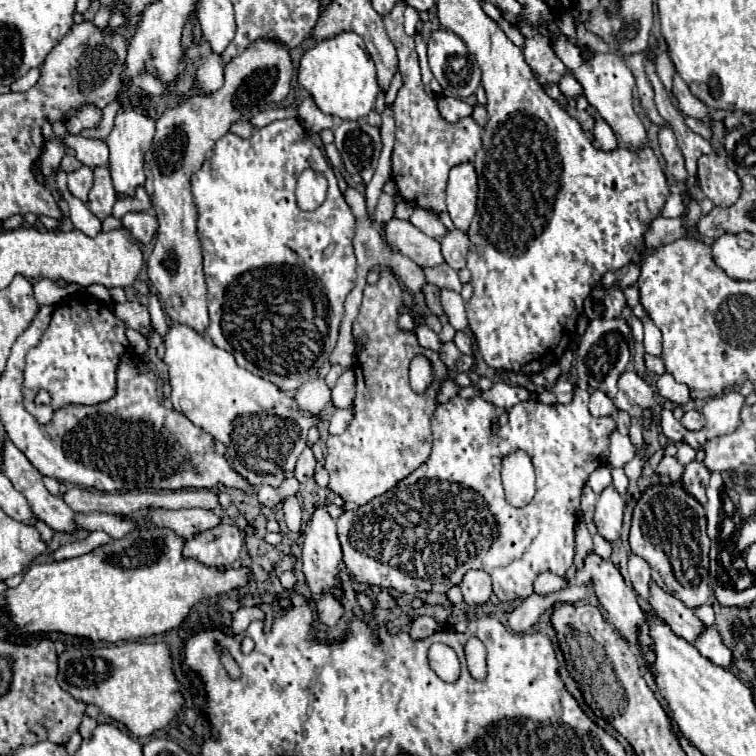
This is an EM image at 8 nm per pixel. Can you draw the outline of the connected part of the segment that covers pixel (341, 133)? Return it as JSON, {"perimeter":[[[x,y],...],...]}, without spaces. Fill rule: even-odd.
{"perimeter":[[[366,120],[340,122],[340,126],[334,130],[334,144],[346,170],[350,174],[360,174],[364,184],[368,184],[382,150],[380,128],[370,126]]]}

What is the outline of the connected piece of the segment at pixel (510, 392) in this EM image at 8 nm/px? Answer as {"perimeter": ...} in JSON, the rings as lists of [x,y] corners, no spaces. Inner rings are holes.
{"perimeter":[[[498,382],[490,390],[482,392],[482,398],[486,402],[496,402],[496,404],[500,404],[500,406],[509,410],[510,406],[514,406],[522,400],[530,400],[530,392],[522,386],[512,386],[508,382]]]}

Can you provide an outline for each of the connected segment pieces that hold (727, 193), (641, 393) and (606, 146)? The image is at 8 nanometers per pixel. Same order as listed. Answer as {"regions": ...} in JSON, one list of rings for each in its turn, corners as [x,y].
{"regions":[[[[706,154],[698,160],[698,180],[704,196],[716,206],[732,206],[740,196],[738,174],[718,154]]],[[[622,372],[622,376],[618,378],[618,394],[614,398],[618,410],[626,410],[630,416],[642,416],[644,426],[648,428],[652,398],[652,388],[636,372]]],[[[602,118],[596,120],[596,126],[594,126],[594,138],[596,142],[600,144],[602,150],[614,150],[618,146],[618,138],[616,134],[610,130],[610,126],[606,122],[602,122]]]]}

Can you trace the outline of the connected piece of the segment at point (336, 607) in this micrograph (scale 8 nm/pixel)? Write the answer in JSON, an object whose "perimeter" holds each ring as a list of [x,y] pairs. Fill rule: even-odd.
{"perimeter":[[[326,592],[322,594],[318,600],[316,600],[316,608],[318,608],[318,618],[322,624],[326,626],[334,626],[340,616],[344,614],[344,606],[342,606],[342,600],[336,598],[332,592]]]}

